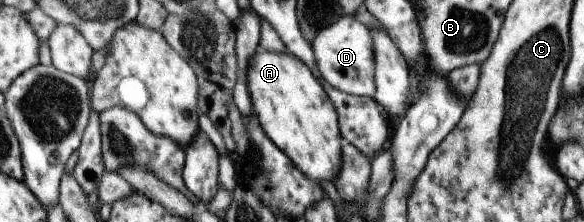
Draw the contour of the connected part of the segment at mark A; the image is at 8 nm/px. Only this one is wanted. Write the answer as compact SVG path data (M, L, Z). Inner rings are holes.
M261 45L248 59L245 85L252 114L263 133L279 148L307 179L333 180L341 166L341 147L335 108L319 80L300 59L269 51Z

